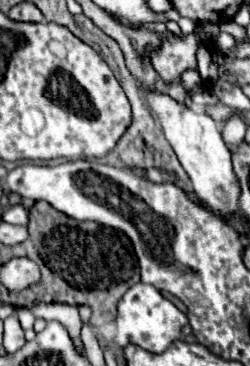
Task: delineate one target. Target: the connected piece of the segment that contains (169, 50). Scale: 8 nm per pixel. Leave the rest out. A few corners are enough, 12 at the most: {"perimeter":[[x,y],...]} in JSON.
{"perimeter":[[162,34],[162,48],[146,50],[164,80],[196,68],[196,34]]}

